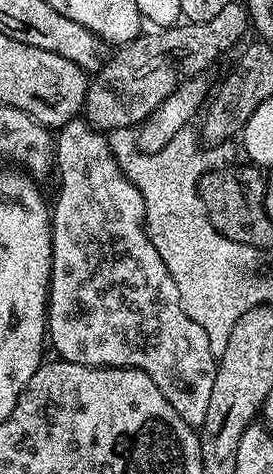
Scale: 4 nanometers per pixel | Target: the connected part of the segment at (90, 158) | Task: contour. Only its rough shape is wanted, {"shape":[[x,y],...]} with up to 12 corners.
{"shape":[[83,117],[54,136],[47,334],[186,423],[217,352]]}

